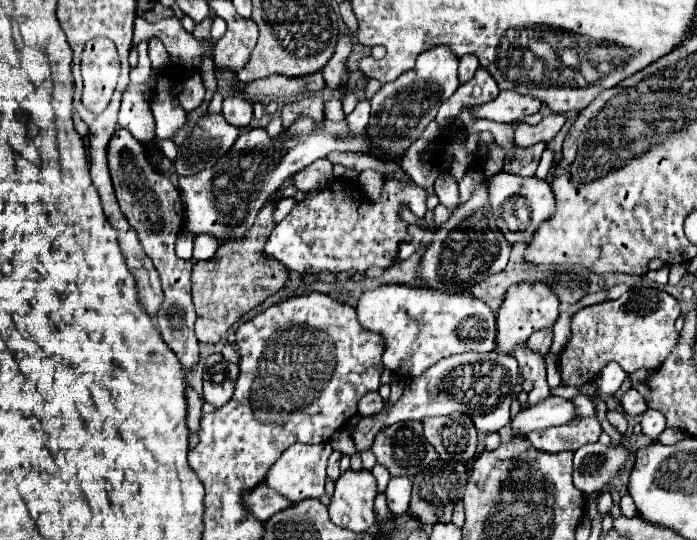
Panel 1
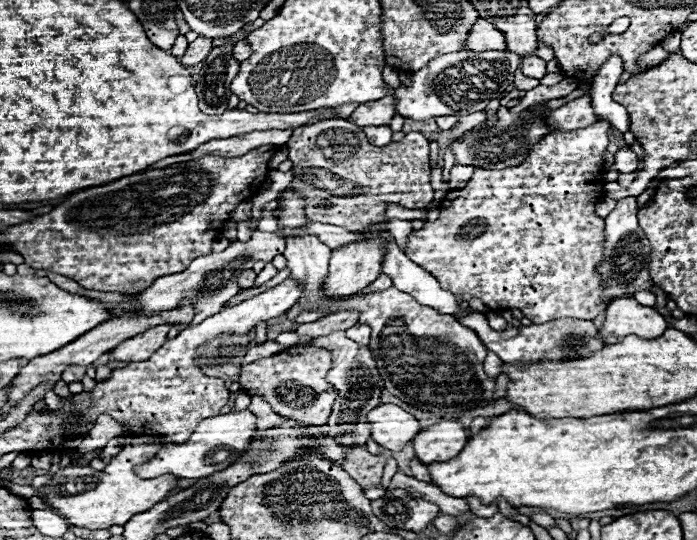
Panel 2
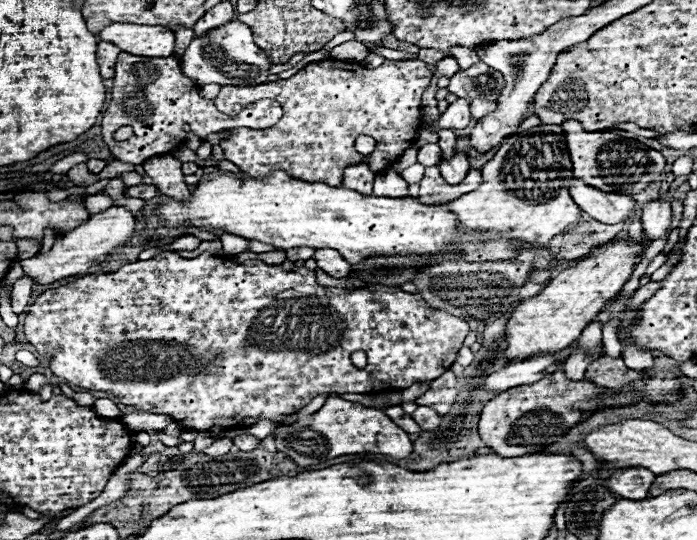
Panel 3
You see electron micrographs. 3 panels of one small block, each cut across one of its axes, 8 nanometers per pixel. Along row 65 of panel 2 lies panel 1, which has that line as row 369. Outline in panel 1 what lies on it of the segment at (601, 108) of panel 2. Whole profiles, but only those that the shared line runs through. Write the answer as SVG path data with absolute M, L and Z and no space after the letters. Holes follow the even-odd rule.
M608 364L600 374L598 374L598 380L596 380L596 386L602 394L608 394L608 396L614 396L620 386L624 384L626 380L626 372L618 366L618 364Z

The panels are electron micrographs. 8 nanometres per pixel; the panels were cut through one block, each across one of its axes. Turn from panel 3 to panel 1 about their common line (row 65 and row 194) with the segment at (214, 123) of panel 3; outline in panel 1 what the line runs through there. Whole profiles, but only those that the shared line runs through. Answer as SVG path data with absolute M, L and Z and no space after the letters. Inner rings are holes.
M118 128L108 144L108 168L114 182L118 204L128 218L130 226L138 232L144 252L154 262L164 290L164 302L158 312L158 330L168 348L178 356L182 368L186 372L194 372L200 362L200 346L194 336L194 304L190 294L190 276L192 262L182 260L174 252L174 240L184 224L184 206L178 188L166 176L160 176L144 154L142 142L134 140L134 136L126 128Z

